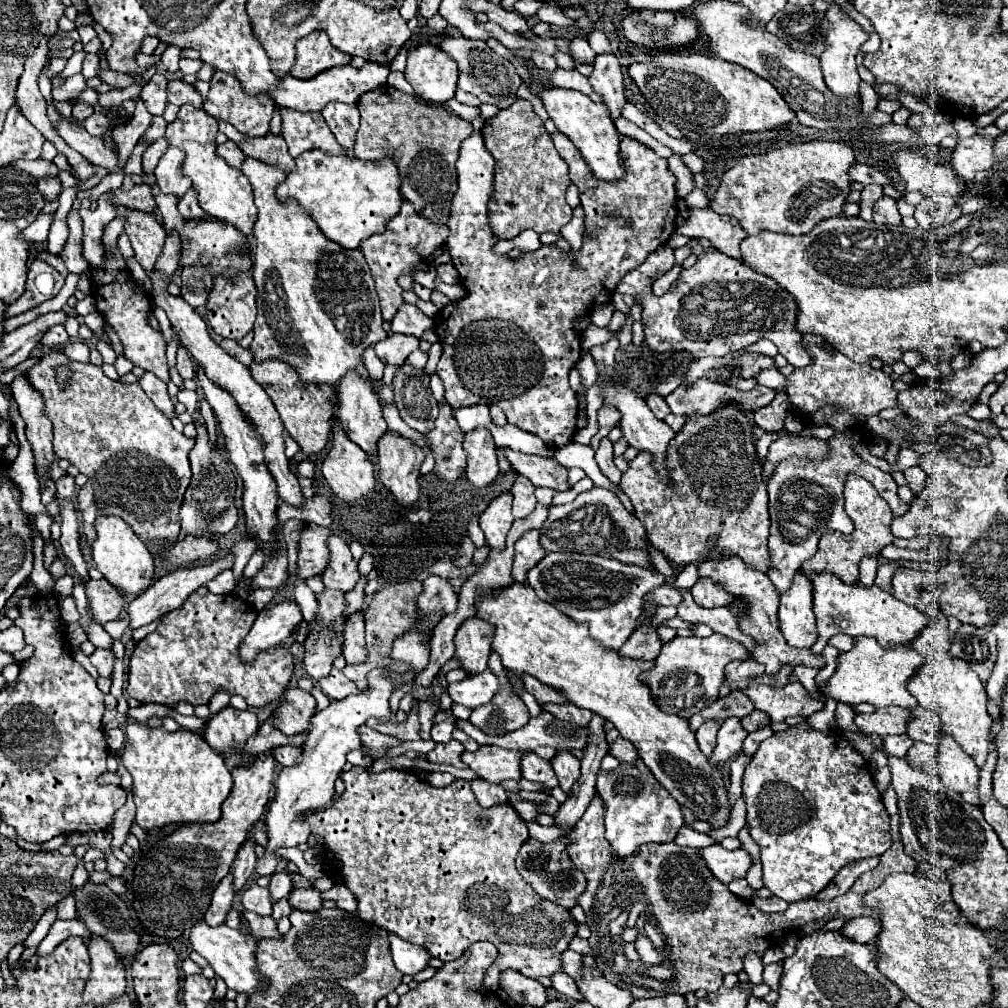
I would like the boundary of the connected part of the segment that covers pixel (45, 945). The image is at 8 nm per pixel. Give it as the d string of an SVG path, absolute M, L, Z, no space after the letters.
M71 919L71 921L55 921L51 925L51 931L47 933L47 937L37 945L37 955L49 955L59 943L63 943L63 939L71 937L71 935L87 935L87 929L83 927L83 923L79 923L79 919Z

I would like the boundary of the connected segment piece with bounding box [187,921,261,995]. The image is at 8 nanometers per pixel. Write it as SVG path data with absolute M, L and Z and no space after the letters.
M201 921L189 931L187 939L189 939L191 949L207 959L209 967L213 967L213 971L219 977L223 977L223 981L227 983L229 989L235 989L237 993L247 993L247 995L251 995L259 989L261 977L259 977L257 965L255 965L257 941L251 935L243 935L243 933L227 927L225 923L221 923L219 927L211 927Z

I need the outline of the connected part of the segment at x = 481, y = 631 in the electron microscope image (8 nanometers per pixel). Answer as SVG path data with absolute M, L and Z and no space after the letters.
M471 617L455 633L455 653L453 659L459 659L459 667L467 675L477 675L487 669L487 659L491 655L493 627L479 617Z

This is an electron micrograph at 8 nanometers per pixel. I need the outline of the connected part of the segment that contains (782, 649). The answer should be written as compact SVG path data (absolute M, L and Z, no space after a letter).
M721 557L719 561L709 561L709 563L701 563L699 565L699 577L709 577L715 579L715 583L723 585L725 591L729 591L731 595L739 595L741 599L747 599L747 615L739 619L739 627L743 633L751 635L753 639L759 641L759 647L753 651L755 659L759 663L765 665L765 673L767 675L775 675L781 665L807 665L807 667L825 667L823 657L817 657L811 653L811 649L793 649L787 645L787 641L783 639L779 625L777 625L777 607L779 607L779 595L773 587L773 583L769 581L769 577L763 571L757 571L749 565L745 565L741 559L737 557Z

